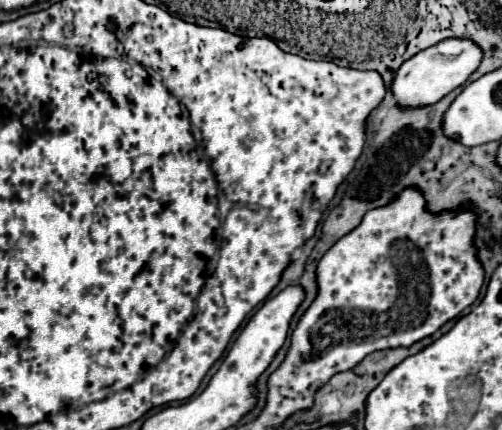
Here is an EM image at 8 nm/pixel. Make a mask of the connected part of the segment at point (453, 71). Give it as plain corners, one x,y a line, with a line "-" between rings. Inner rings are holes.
442,39
438,45
432,45
430,49
424,49
416,53
412,59
408,59
392,81
392,91
398,99
398,105
402,107
414,107
414,105
434,105
444,95
460,87
480,65
484,53
482,49
470,41
470,39

